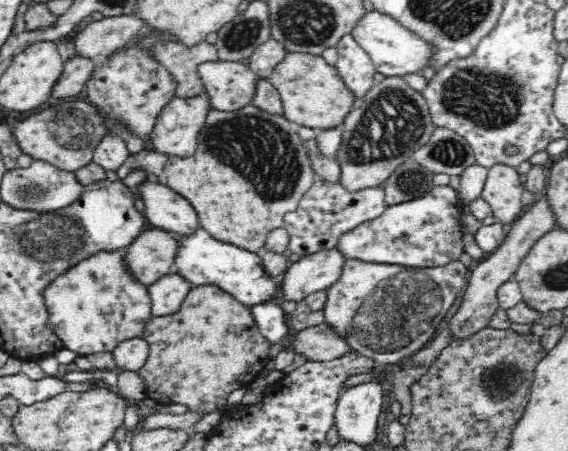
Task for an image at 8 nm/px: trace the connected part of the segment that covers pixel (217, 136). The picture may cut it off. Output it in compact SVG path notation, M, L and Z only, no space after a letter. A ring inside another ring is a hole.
M252 103L233 112L211 110L207 113L205 126L201 129L196 152L191 157L169 159L166 162L161 181L165 186L173 189L173 191L175 191L178 195L185 197L185 199L189 199L189 203L195 207L195 211L197 211L197 215L199 215L199 226L203 227L205 231L209 231L209 235L211 235L213 239L221 241L222 243L227 243L228 245L235 245L245 251L260 253L266 243L267 235L272 230L282 228L285 213L293 212L298 209L299 203L301 202L301 199L303 199L303 195L311 189L311 185L313 185L317 178L314 170L312 169L309 154L307 154L308 150L304 142L305 141L301 139L301 136L291 129L291 123L289 123L285 117L263 111L262 109L255 107ZM235 145L237 145L237 157L241 155L241 161L239 161L237 165L235 165Z

